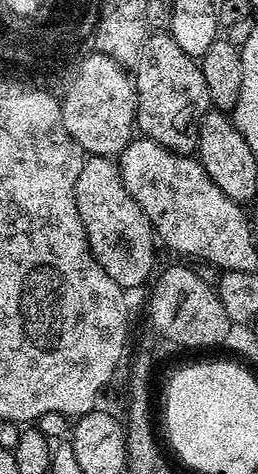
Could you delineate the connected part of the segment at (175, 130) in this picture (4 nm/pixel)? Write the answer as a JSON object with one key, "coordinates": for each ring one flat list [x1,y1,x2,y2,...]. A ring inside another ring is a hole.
{"coordinates":[[170,34,148,35,145,46,141,50,141,58,133,69,133,83,137,101,135,123,138,131,146,139,157,142,174,152,194,153,199,146,199,121,212,107,209,86,205,86,205,74,199,69,199,60,185,54,185,50,181,50,181,46,177,46,177,42]]}

